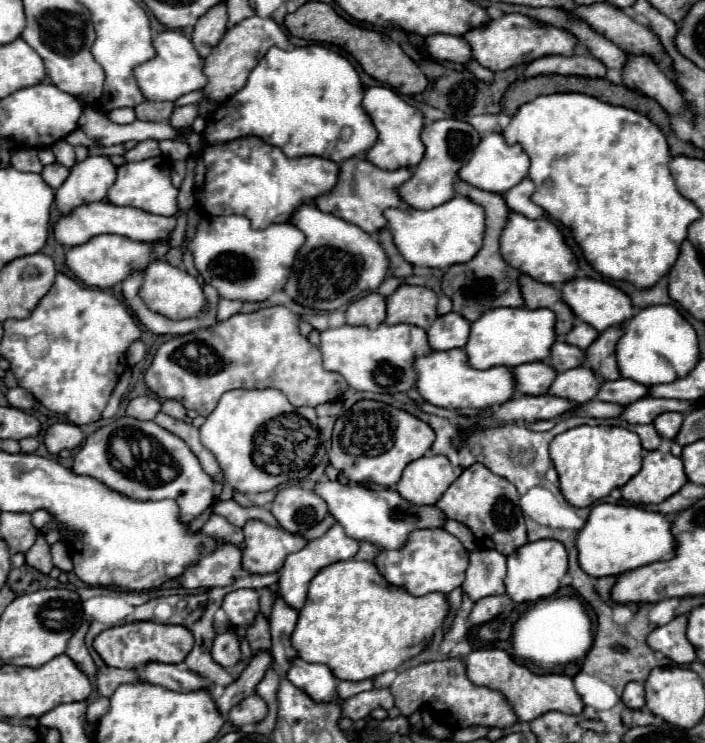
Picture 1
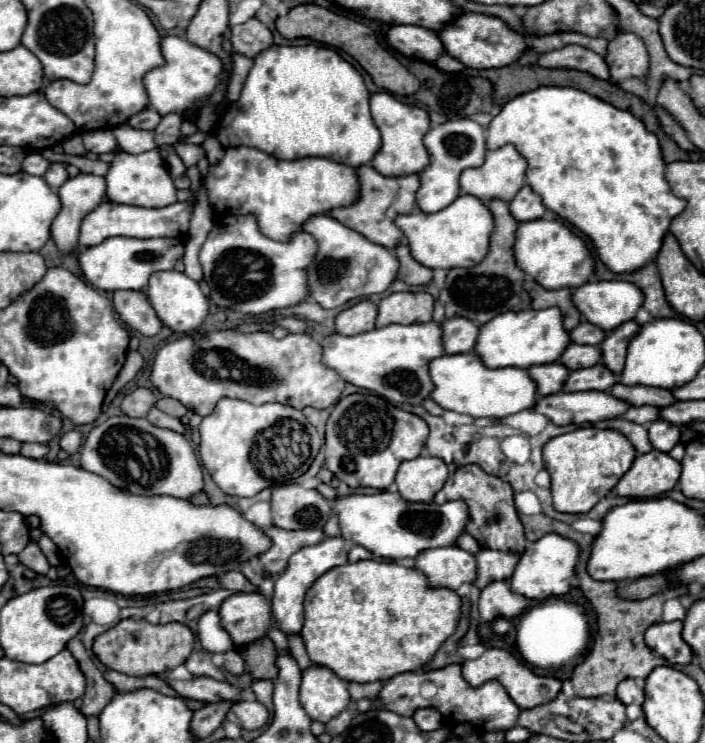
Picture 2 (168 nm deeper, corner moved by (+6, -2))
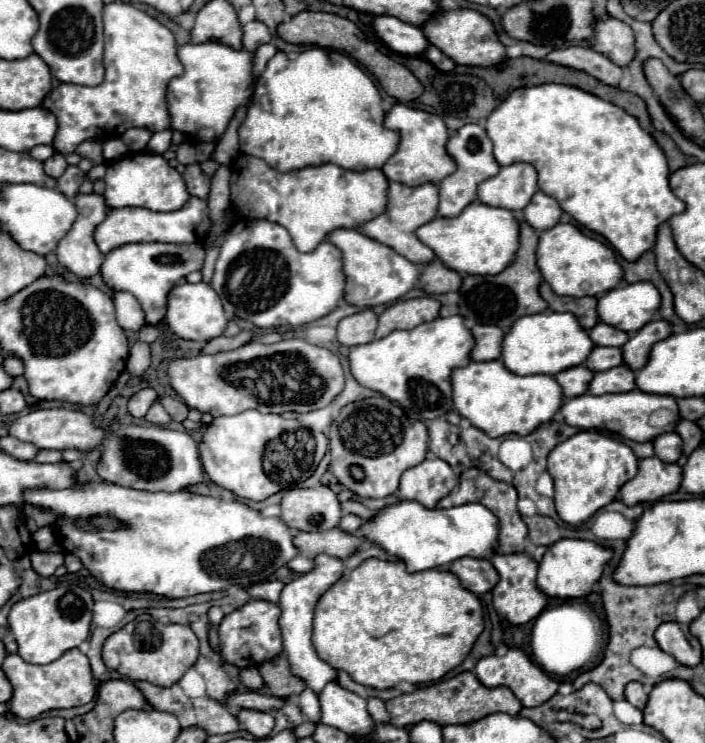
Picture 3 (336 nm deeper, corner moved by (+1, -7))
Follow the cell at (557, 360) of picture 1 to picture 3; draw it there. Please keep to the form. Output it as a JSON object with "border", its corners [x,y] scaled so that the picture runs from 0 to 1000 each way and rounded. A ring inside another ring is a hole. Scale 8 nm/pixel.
{"border":[[[841,467],[841,472],[830,483],[830,494],[838,497],[841,502],[861,499],[861,497],[875,494],[881,489],[884,489],[884,480],[881,480],[878,467]]]}

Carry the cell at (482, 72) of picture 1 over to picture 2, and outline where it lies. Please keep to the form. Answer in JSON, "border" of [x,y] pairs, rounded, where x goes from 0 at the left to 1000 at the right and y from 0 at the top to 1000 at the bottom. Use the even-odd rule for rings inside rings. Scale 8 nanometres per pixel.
{"border":[[[635,73],[621,75],[621,81],[618,81],[616,86],[618,86],[624,94],[630,94],[630,97],[652,97],[652,94],[658,94],[655,83],[650,83],[647,78],[638,78]]]}

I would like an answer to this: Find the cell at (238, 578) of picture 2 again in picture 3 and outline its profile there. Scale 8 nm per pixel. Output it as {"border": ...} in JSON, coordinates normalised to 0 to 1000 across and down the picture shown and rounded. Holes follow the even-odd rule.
{"border":[[[376,782],[376,785],[362,785],[362,787],[356,787],[356,790],[350,793],[350,798],[353,798],[359,806],[376,806],[376,809],[393,812],[399,793],[401,793],[401,785],[399,785],[399,782]]]}

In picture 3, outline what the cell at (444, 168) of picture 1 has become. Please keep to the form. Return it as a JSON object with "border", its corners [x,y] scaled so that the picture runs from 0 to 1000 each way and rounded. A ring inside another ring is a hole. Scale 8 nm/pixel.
{"border":[[[677,166],[657,168],[645,179],[640,179],[631,201],[643,211],[648,230],[620,246],[620,252],[623,252],[623,281],[620,284],[626,292],[648,292],[665,273],[671,273],[677,268],[677,262],[674,262],[677,249],[708,233],[708,219],[699,217],[696,187],[691,184],[688,171],[682,171]]]}

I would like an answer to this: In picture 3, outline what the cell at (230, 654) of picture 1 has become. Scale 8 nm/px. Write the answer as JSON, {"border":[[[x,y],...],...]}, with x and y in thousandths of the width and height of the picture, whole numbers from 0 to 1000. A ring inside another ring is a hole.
{"border":[[[345,898],[345,900],[339,903],[339,917],[342,917],[350,927],[359,927],[359,930],[365,930],[365,927],[373,925],[373,914],[370,914],[365,898]]]}

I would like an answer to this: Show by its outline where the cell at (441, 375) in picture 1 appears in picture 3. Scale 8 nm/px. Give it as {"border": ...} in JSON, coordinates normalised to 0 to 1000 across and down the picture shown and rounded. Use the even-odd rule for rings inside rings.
{"border":[[[668,486],[662,494],[651,494],[640,502],[643,550],[668,567],[668,572],[685,577],[694,588],[711,588],[722,583],[750,585],[765,572],[782,567],[796,548],[796,521],[782,505],[730,505],[705,486]]]}

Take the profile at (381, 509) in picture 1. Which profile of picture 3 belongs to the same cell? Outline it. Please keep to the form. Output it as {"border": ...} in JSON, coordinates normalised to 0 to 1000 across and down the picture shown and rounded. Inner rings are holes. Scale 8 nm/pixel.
{"border":[[[566,674],[535,688],[521,699],[509,720],[518,728],[535,731],[555,750],[569,752],[577,769],[603,769],[614,763],[631,763],[651,750],[694,752],[705,736],[705,696],[682,677],[662,677],[640,685],[606,685],[591,674]]]}

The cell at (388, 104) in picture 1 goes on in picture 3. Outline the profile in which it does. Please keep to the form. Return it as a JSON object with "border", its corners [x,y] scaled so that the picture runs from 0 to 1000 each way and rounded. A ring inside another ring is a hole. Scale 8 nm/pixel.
{"border":[[[563,139],[555,144],[552,152],[546,152],[543,166],[549,174],[566,176],[566,198],[560,209],[540,225],[540,230],[546,233],[552,244],[563,244],[563,246],[589,252],[600,246],[623,246],[628,238],[645,230],[645,217],[631,203],[637,176],[626,157]]]}

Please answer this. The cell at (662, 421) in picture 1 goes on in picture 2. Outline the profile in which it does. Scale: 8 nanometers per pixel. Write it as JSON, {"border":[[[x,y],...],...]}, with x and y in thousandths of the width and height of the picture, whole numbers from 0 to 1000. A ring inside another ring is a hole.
{"border":[[[930,565],[919,576],[919,587],[930,606],[950,608],[965,595],[965,576],[945,565]]]}

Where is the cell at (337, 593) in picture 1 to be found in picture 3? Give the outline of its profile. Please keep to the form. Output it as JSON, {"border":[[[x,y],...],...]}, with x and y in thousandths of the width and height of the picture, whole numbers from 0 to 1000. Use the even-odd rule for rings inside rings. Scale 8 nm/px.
{"border":[[[521,752],[506,766],[489,771],[475,787],[470,787],[447,817],[444,868],[450,882],[470,898],[492,903],[501,917],[518,925],[552,927],[566,917],[586,922],[623,917],[634,903],[645,900],[657,890],[685,849],[685,820],[679,803],[657,793],[640,769],[611,766],[577,771],[572,760],[572,755]]]}

